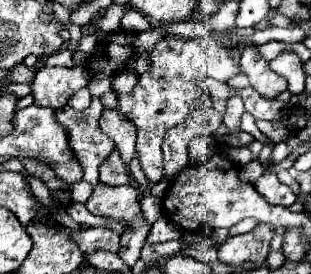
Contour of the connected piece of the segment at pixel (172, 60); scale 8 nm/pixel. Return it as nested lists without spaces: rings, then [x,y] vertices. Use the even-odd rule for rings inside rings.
[[[164,36],[158,40],[150,54],[152,66],[146,74],[138,76],[138,84],[134,86],[132,94],[118,96],[118,110],[128,116],[138,128],[138,142],[136,150],[140,154],[140,164],[146,172],[146,178],[154,184],[164,176],[162,170],[162,136],[168,128],[180,124],[180,120],[188,118],[188,112],[194,104],[194,98],[202,94],[202,90],[196,86],[198,80],[204,80],[206,76],[228,82],[232,76],[242,74],[240,66],[234,62],[232,54],[226,46],[218,44],[212,36],[202,36],[194,40]]]

